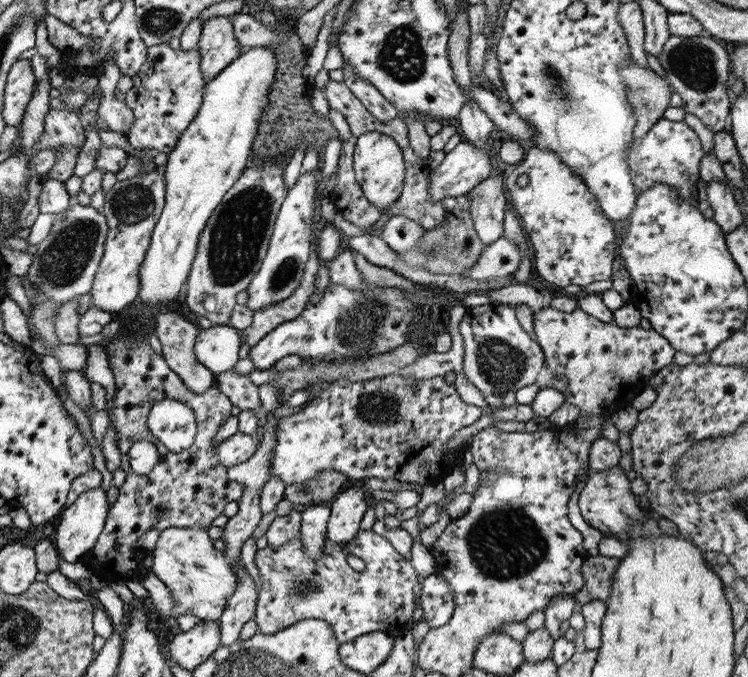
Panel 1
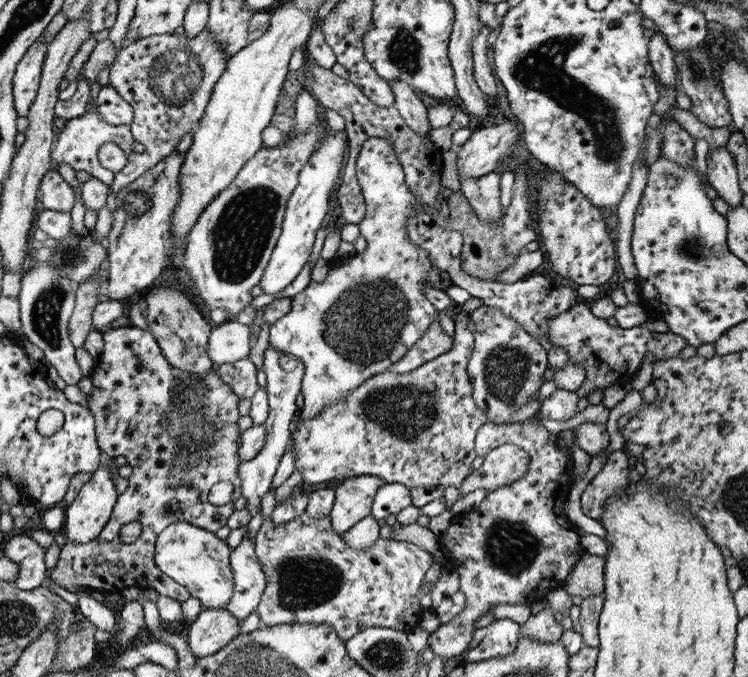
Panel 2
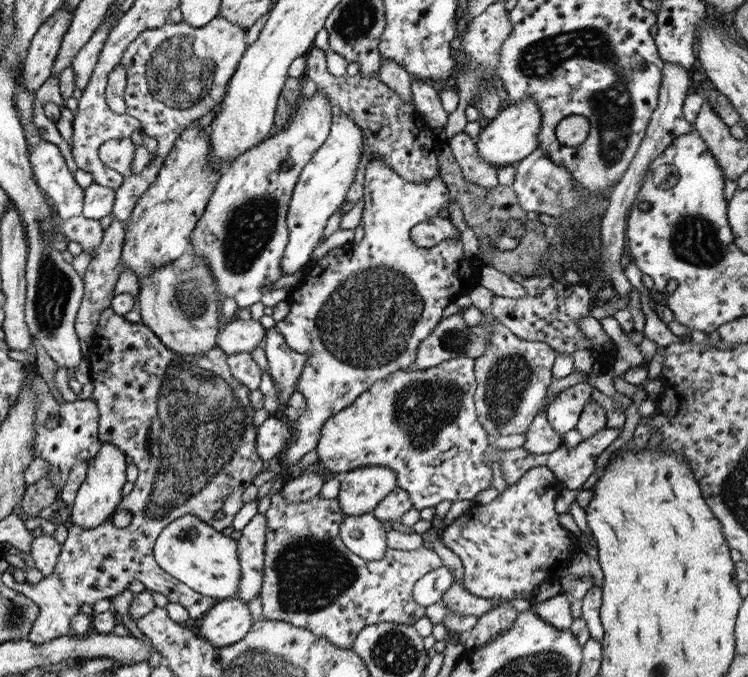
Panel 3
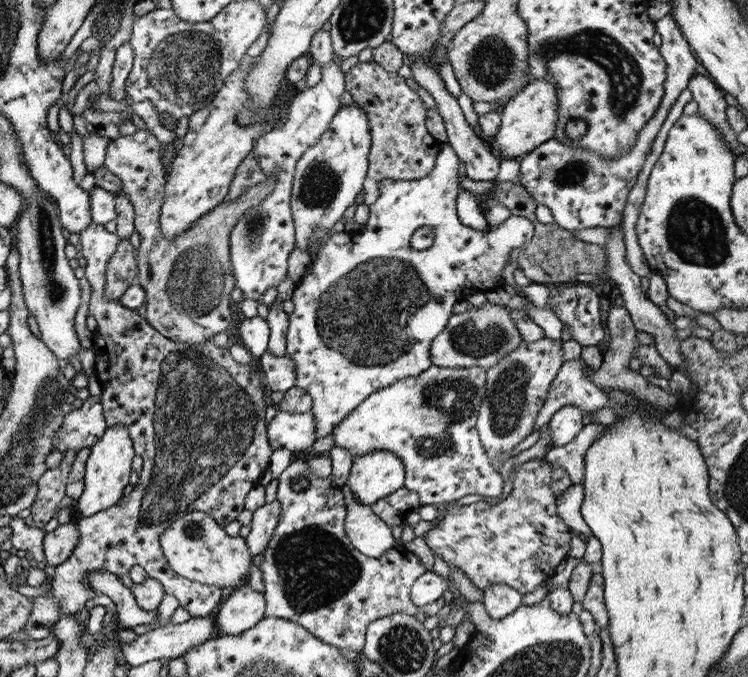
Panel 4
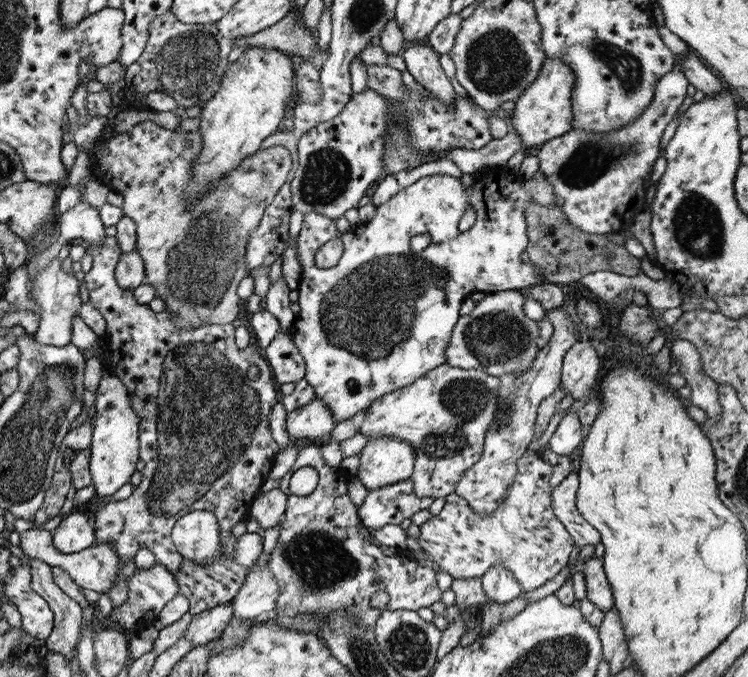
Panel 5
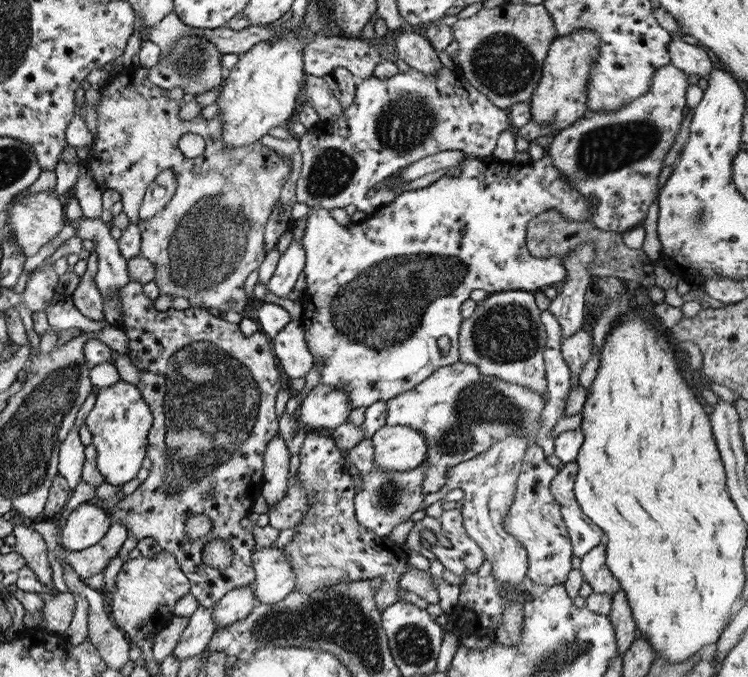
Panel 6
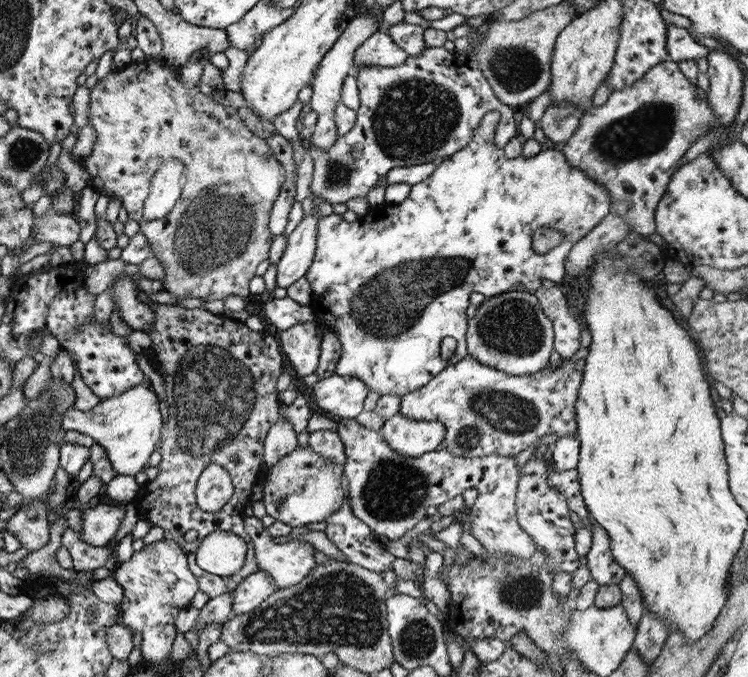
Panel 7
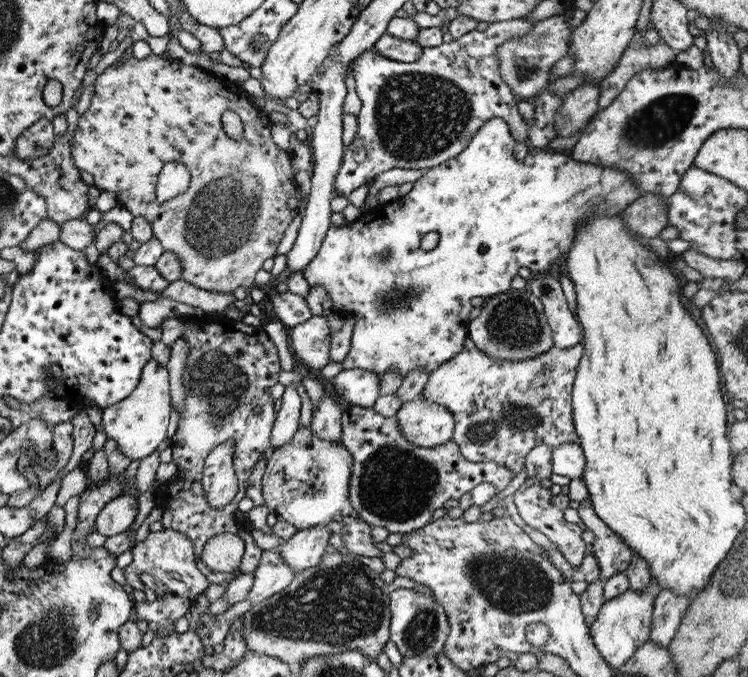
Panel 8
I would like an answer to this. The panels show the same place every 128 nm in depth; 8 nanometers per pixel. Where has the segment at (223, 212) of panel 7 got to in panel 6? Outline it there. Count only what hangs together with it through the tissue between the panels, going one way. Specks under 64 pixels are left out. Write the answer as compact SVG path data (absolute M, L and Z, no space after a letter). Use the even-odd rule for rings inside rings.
M137 64L127 65L122 72L115 74L112 78L108 79L104 85L99 89L100 99L96 104L97 106L97 122L96 122L96 134L94 141L91 144L89 151L91 152L92 158L87 158L85 165L88 171L91 173L92 179L99 185L101 189L111 188L120 194L120 201L122 206L122 213L133 223L140 232L140 249L139 257L146 258L151 262L155 269L155 276L152 280L158 288L159 294L165 294L165 296L171 296L175 298L176 296L182 296L186 298L189 302L189 307L191 308L207 308L213 306L215 310L218 311L220 317L228 311L235 313L241 313L245 302L247 302L247 297L243 291L243 282L249 272L253 272L259 268L263 257L266 255L266 250L264 249L264 226L267 222L268 216L270 215L271 209L275 202L277 202L281 187L288 183L292 179L291 164L288 160L288 156L281 153L277 153L271 150L269 147L263 146L261 141L255 141L251 144L246 144L238 147L229 147L224 149L224 142L222 139L222 122L219 122L219 116L213 116L213 118L207 118L203 120L201 116L197 115L196 118L192 120L180 120L178 118L178 112L181 105L184 104L182 99L170 100L163 94L164 88L153 84L148 79L148 69L147 67L141 67ZM186 132L191 132L197 134L204 140L204 149L201 156L196 156L195 158L185 158L183 154L179 152L177 148L177 141ZM165 169L171 169L174 172L176 189L172 199L161 209L156 212L149 220L141 220L138 217L139 205L142 201L142 196L144 195L144 190L148 185L149 181L152 181L159 172ZM227 300L233 300L233 304L227 304Z

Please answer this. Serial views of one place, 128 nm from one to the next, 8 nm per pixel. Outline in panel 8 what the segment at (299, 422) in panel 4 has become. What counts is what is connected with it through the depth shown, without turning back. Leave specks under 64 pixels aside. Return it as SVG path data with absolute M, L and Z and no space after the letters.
M342 370L331 378L328 383L331 384L335 398L339 399L341 404L347 403L355 406L369 408L379 397L379 379L373 372L367 370Z

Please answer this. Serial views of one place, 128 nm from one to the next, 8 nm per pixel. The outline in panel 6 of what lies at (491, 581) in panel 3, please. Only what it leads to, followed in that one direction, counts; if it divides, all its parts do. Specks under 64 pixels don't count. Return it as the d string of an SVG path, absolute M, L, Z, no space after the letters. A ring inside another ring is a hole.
M529 446L524 453L521 470L516 478L516 489L511 506L504 516L503 526L526 552L526 576L531 583L562 584L571 570L572 548L557 501L550 493L549 483L557 474L555 462L545 458L539 446ZM457 508L443 510L438 522L449 546L431 545L430 551L435 558L442 564L444 570L455 576L462 577L475 573L485 558L477 543L464 531L462 511Z

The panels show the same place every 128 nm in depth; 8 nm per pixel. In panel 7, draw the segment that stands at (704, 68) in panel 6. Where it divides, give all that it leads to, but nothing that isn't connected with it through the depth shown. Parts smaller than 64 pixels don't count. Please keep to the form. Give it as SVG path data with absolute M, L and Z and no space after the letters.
M666 24L665 48L668 60L679 63L681 60L695 60L705 57L707 49L699 45L689 29Z

